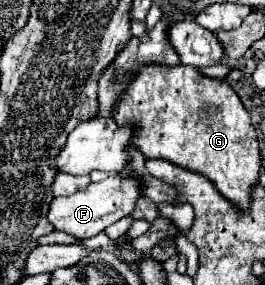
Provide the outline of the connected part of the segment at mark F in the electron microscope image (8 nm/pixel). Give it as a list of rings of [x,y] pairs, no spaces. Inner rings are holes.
[[[110,174],[102,182],[92,182],[88,188],[72,194],[72,196],[58,196],[50,202],[50,210],[46,214],[48,222],[54,230],[62,230],[78,240],[92,238],[100,234],[106,226],[118,222],[120,218],[128,216],[134,210],[134,202],[140,198],[140,182],[138,178],[120,178],[118,174]]]

